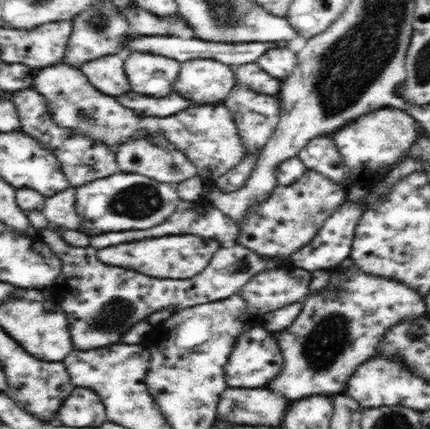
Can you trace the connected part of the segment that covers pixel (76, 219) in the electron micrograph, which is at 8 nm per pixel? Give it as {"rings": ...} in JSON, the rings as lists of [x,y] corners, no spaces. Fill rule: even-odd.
{"rings":[[[66,188],[47,197],[41,212],[54,226],[82,231],[82,216],[76,212],[76,188]]]}

